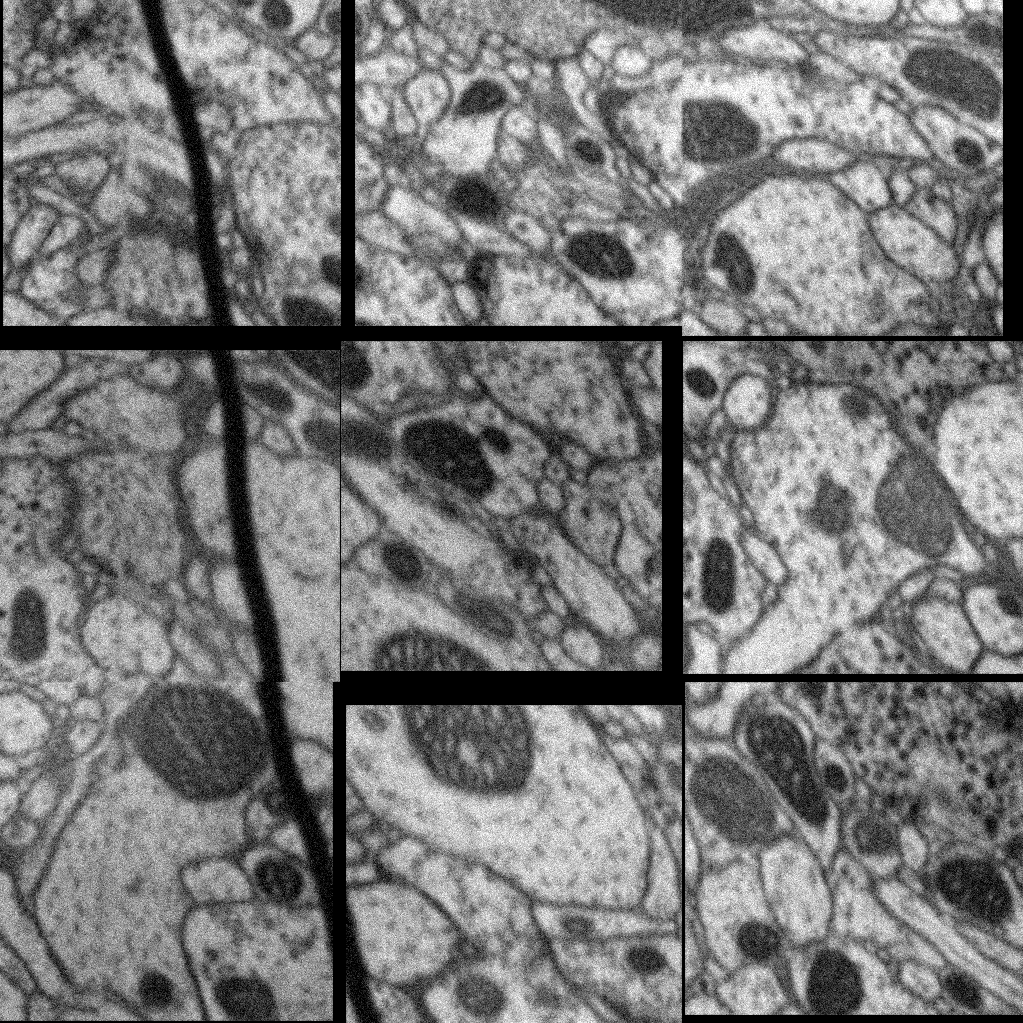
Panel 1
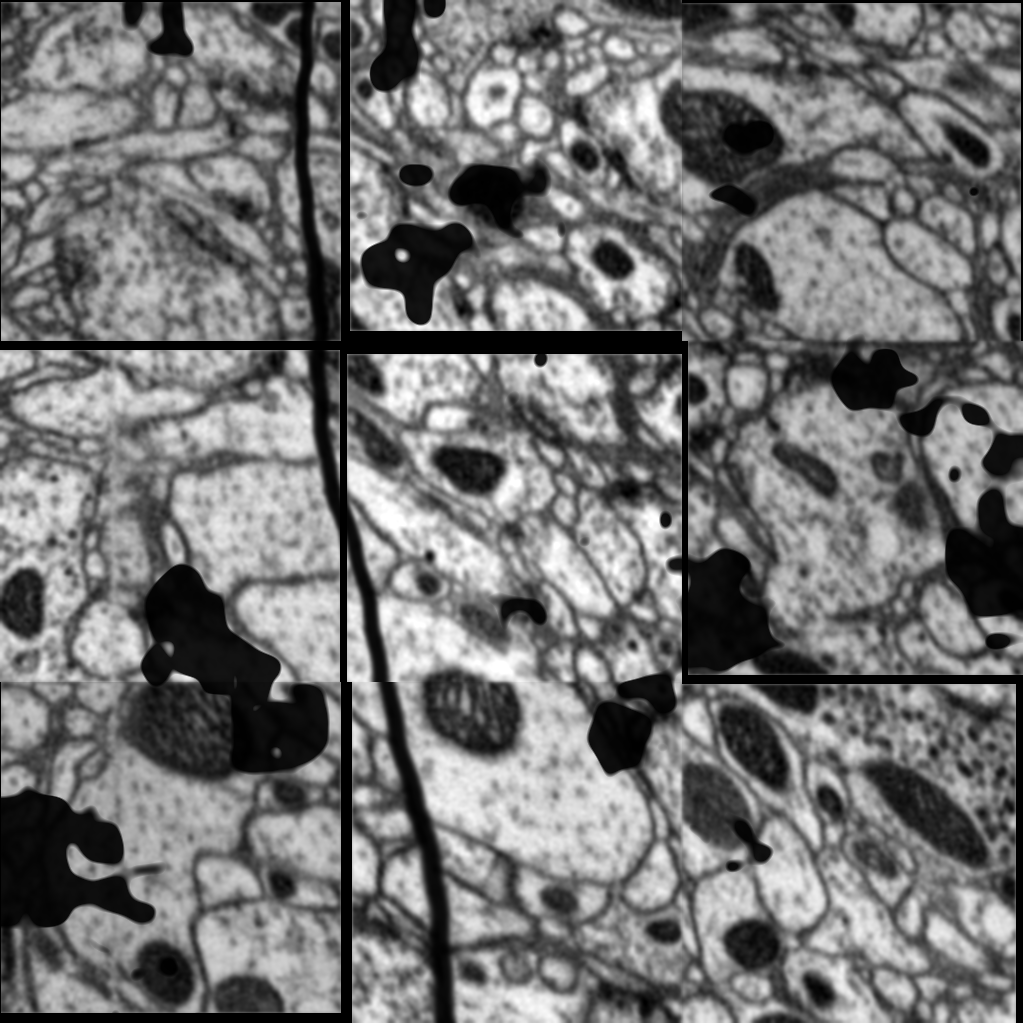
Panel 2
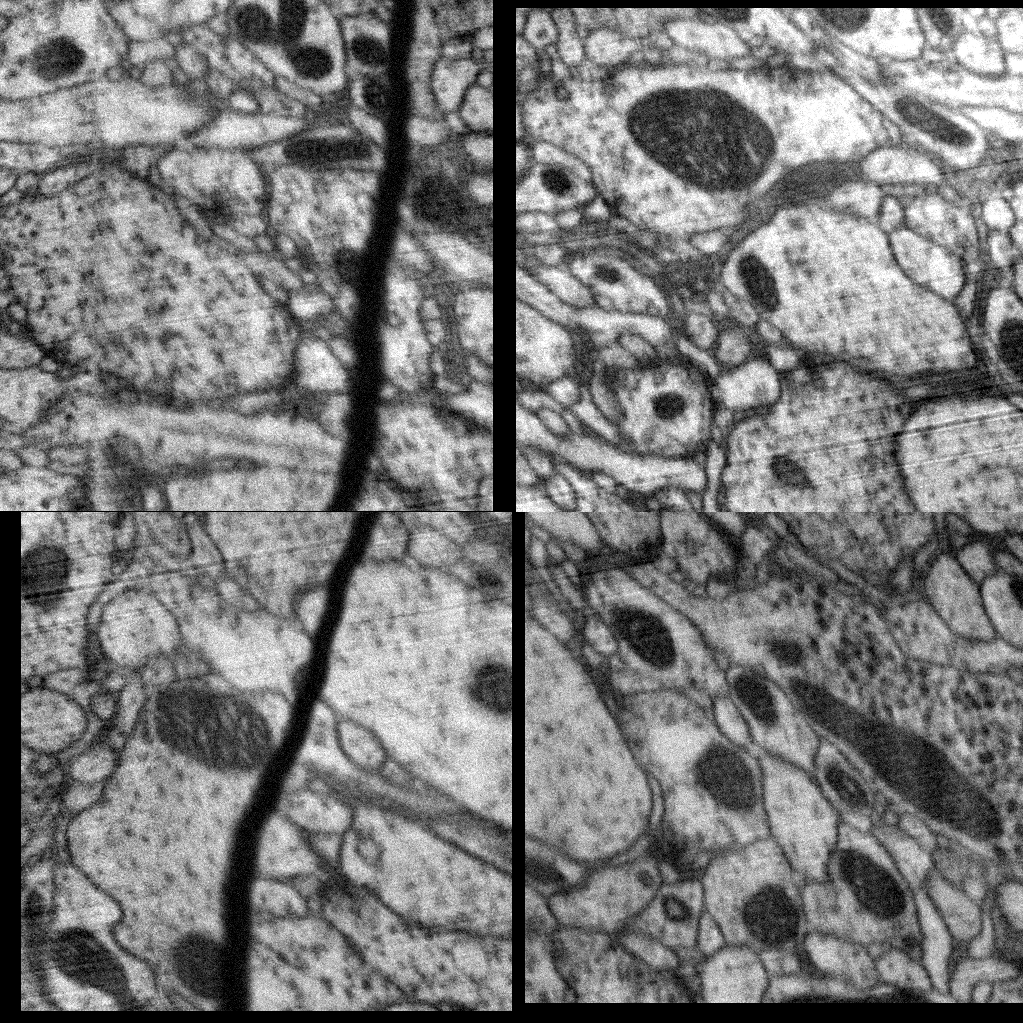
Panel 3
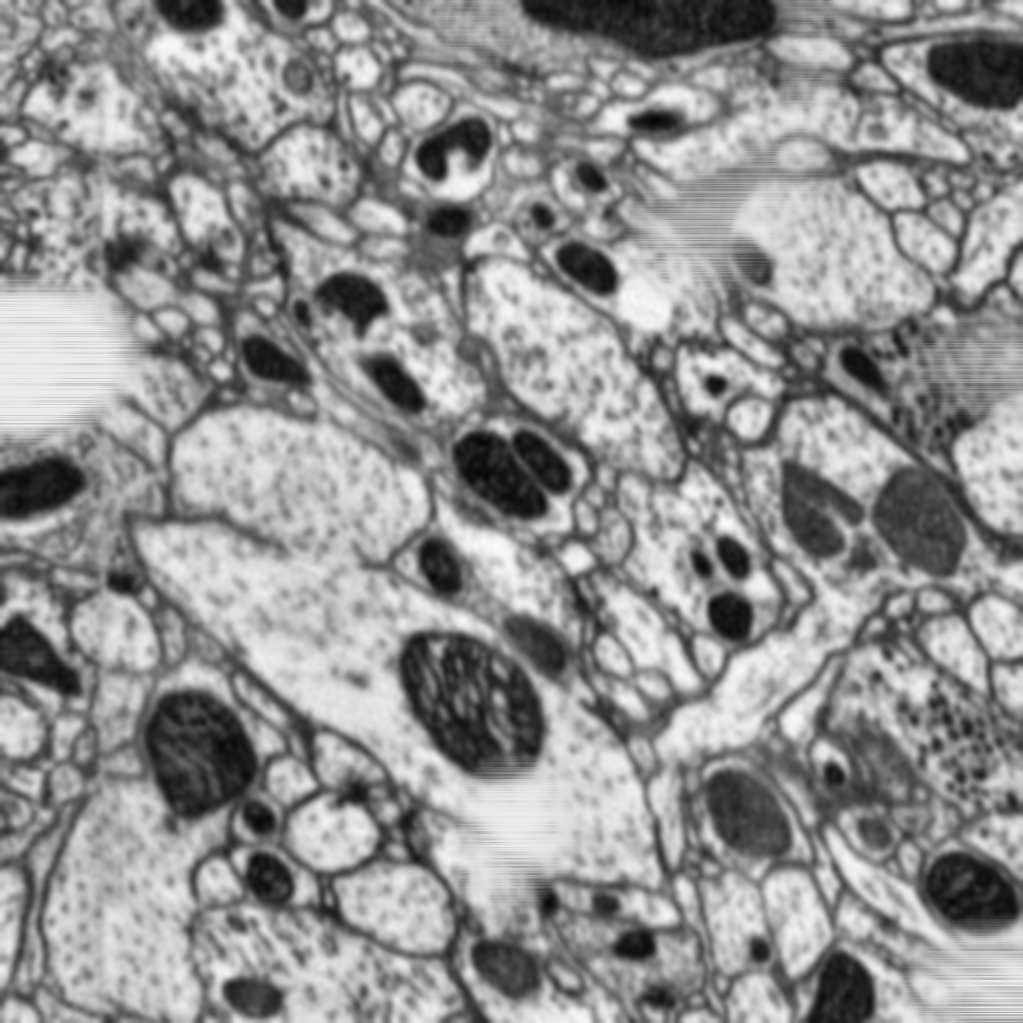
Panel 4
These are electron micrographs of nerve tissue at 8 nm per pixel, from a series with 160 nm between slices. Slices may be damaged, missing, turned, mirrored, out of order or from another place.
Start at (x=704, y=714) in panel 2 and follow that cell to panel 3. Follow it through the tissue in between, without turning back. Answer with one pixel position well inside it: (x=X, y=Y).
(x=735, y=726)

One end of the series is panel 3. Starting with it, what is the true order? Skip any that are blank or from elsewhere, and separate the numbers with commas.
3, 2, 1, 4

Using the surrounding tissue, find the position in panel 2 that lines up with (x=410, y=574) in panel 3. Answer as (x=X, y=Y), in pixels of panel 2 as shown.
(x=397, y=607)

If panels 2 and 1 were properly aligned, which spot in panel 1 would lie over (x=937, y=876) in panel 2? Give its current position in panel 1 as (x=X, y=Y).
(x=948, y=866)

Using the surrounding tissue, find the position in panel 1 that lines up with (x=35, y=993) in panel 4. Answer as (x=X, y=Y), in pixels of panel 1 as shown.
(x=32, y=990)

